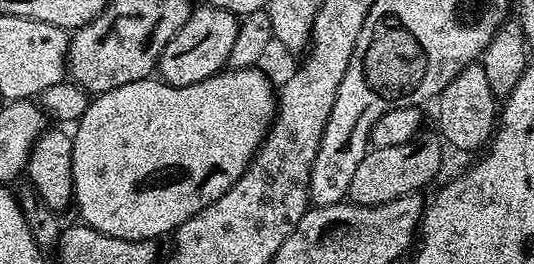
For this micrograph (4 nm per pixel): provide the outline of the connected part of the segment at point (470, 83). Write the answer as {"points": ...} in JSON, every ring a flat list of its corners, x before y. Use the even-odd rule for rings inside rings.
{"points":[[482,64,467,65,446,85,435,104,440,129,438,132,449,147,451,145,461,151,473,151,479,147,481,149,494,134,497,123,497,98,489,89]]}

